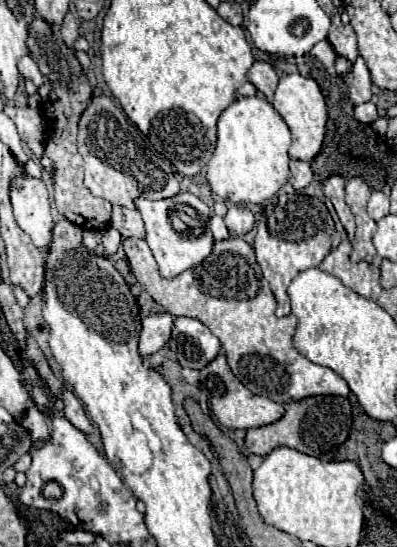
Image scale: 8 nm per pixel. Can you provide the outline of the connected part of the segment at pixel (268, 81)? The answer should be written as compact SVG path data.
M256 62L248 70L248 80L266 96L272 98L276 86L278 86L278 72L270 62Z

